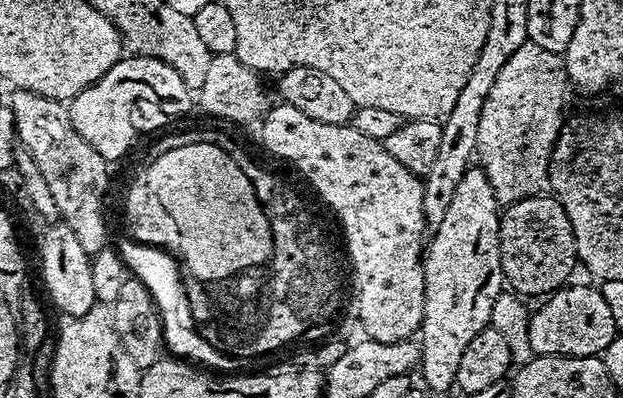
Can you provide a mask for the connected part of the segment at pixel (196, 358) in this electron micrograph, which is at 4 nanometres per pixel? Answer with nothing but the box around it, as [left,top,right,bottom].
[117,239,239,371]

